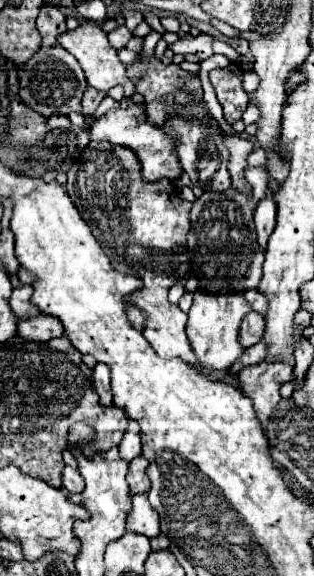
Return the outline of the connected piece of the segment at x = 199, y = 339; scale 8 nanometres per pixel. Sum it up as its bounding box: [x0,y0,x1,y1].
[187,292,251,372]

